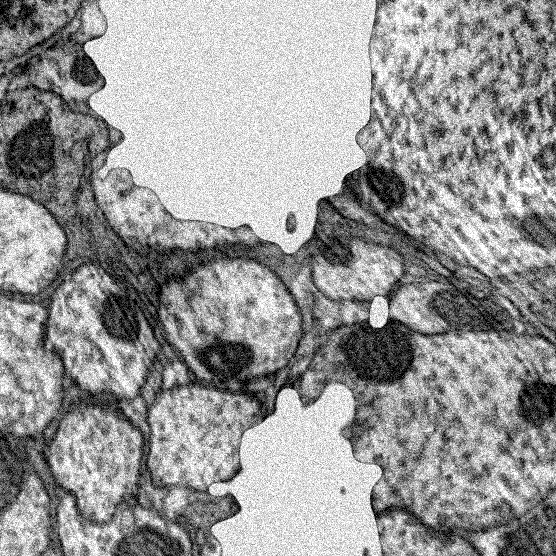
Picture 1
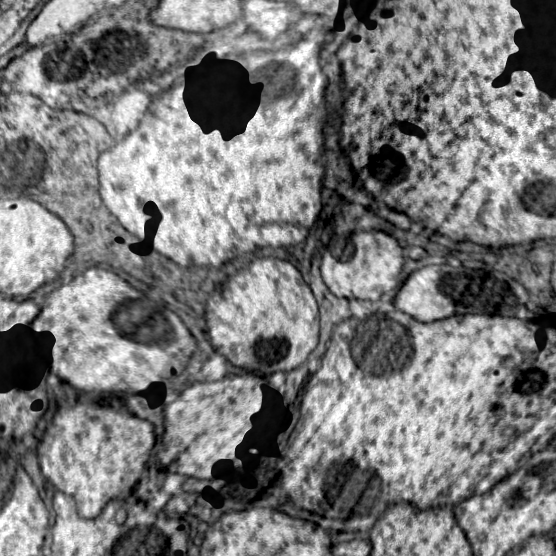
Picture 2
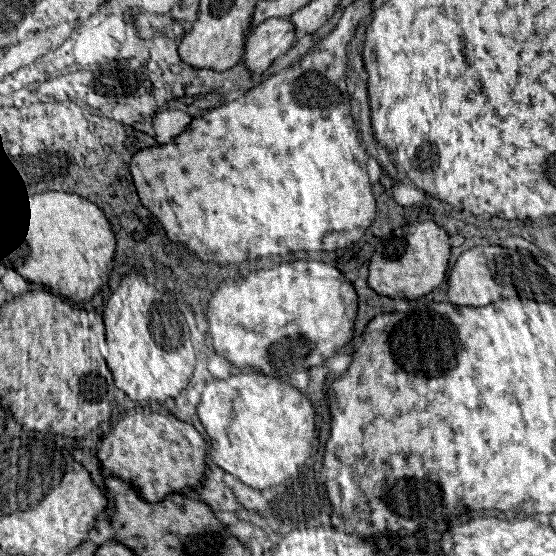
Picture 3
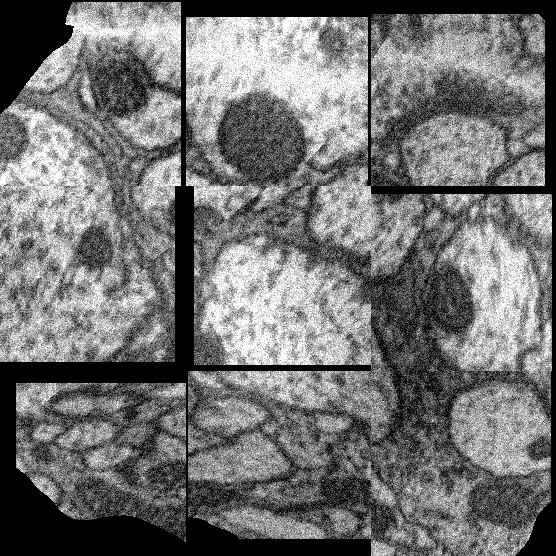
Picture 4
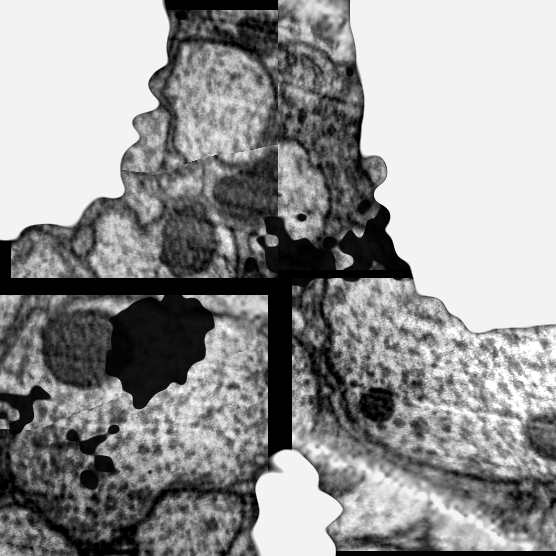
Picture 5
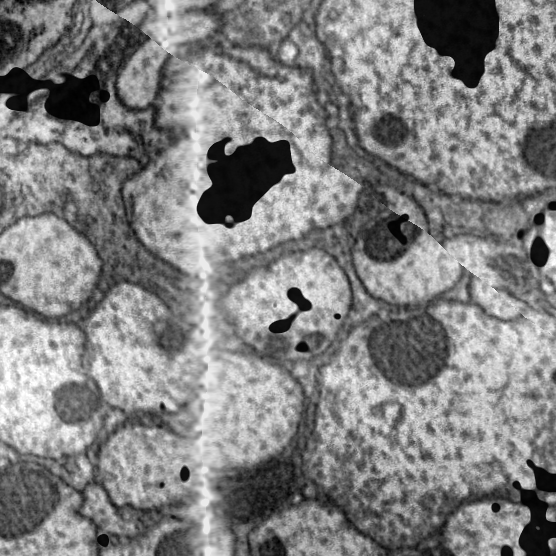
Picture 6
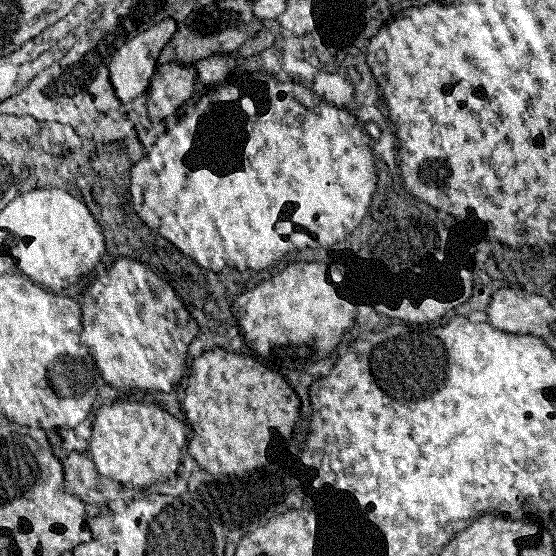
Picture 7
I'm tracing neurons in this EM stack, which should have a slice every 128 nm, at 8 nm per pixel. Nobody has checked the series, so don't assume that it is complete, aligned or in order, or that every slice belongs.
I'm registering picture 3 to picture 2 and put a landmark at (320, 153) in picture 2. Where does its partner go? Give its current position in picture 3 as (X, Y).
(361, 157)

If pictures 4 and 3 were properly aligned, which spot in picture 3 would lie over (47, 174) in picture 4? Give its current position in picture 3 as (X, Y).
(509, 166)

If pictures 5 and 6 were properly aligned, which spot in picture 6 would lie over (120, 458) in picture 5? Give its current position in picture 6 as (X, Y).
(414, 461)

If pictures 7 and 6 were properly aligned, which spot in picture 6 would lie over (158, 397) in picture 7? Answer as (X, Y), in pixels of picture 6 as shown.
(164, 418)

